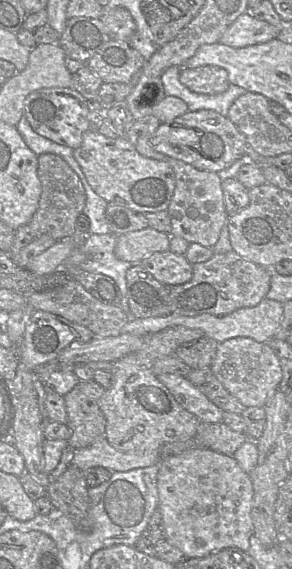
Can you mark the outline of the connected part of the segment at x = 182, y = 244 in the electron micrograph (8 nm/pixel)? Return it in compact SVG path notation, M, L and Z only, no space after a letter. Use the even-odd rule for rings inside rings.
M146 227L117 236L114 253L119 260L140 263L145 257L155 252L170 250L184 255L190 244L181 237Z

